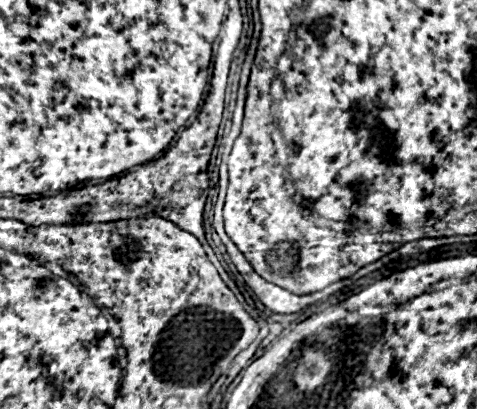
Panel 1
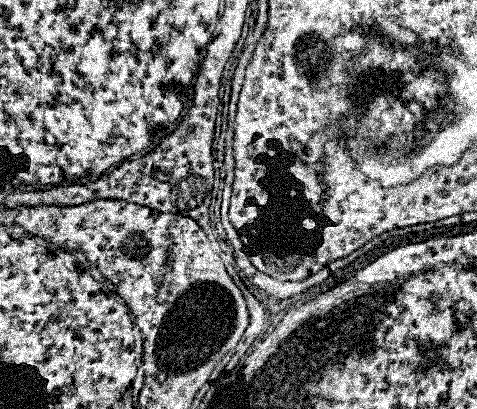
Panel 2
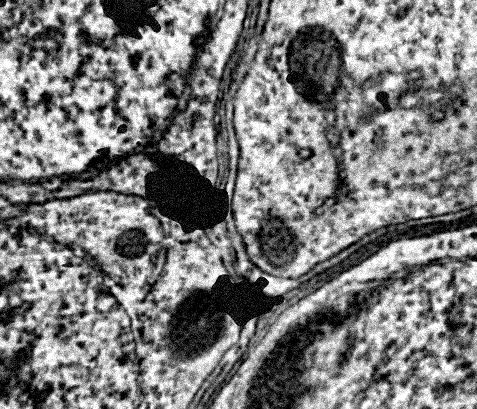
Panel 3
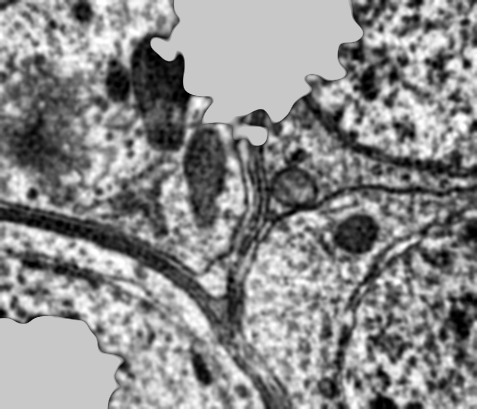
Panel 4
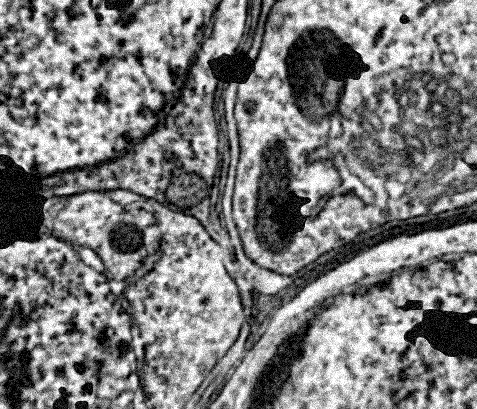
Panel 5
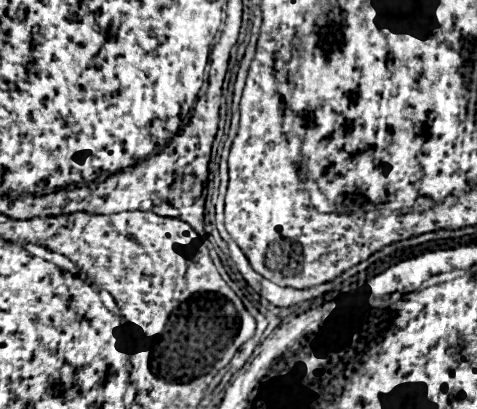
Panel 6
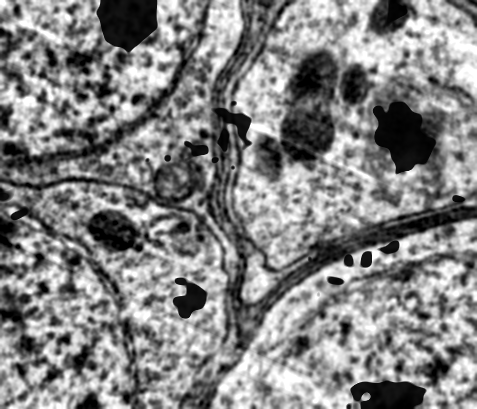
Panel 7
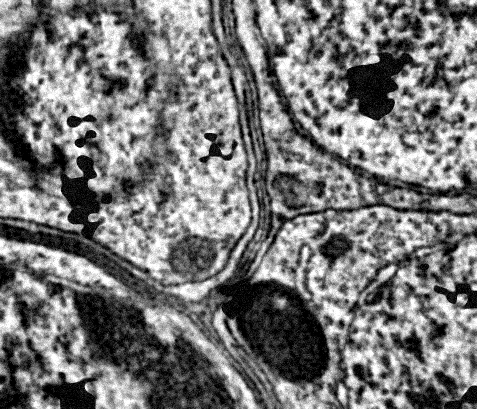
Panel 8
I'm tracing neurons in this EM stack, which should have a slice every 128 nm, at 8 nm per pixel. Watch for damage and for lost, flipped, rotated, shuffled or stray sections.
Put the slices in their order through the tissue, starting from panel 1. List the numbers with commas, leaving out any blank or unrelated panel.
1, 6, 8, 2, 3, 5, 4, 7

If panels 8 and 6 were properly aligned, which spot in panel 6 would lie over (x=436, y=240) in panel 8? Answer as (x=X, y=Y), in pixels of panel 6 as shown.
(x=40, y=240)

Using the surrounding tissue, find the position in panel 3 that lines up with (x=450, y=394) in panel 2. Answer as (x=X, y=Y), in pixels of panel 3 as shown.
(x=450, y=394)

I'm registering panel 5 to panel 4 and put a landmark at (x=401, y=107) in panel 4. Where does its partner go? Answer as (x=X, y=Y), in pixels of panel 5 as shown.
(x=75, y=107)

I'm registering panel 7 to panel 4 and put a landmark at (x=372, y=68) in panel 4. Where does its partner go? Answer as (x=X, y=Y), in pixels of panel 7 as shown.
(x=104, y=68)

